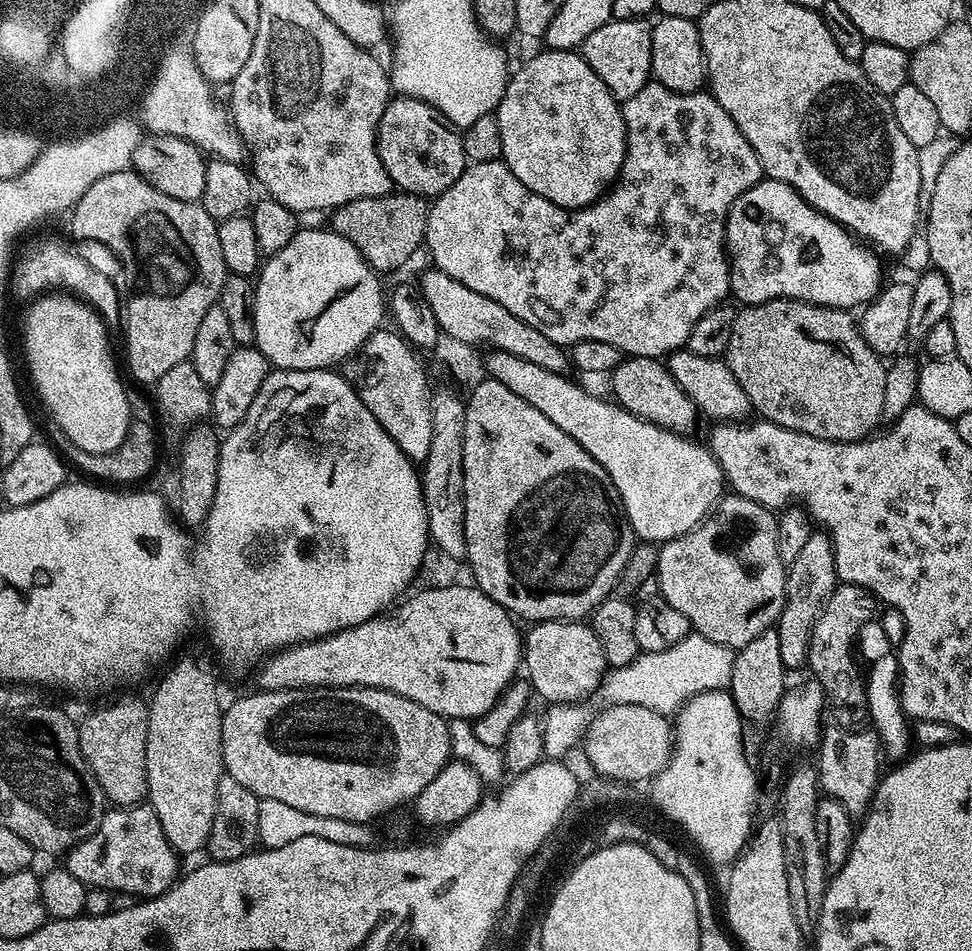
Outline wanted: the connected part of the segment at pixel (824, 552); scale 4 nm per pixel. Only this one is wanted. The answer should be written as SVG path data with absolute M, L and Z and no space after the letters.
M823 530L813 531L806 541L806 546L799 551L798 558L787 565L787 570L784 605L774 627L778 634L778 647L782 653L785 669L803 669L808 662L814 626L823 614L826 602L838 583L832 537Z

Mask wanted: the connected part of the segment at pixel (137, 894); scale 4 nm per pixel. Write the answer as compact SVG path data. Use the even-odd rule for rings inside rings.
M147 803L112 806L107 809L100 829L66 853L66 867L74 878L94 888L107 888L113 893L125 892L128 898L151 898L164 895L178 879L178 853L162 828L158 814Z

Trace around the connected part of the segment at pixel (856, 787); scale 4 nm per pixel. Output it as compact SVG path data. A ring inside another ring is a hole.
M831 726L832 728L825 727L822 735L818 741L818 749L820 748L820 762L818 761L819 771L819 791L823 793L825 797L831 798L839 802L844 809L854 818L863 817L864 813L867 812L868 807L872 804L872 799L876 793L876 785L880 783L880 777L882 767L880 768L880 760L882 761L882 745L879 736L876 735L875 731L867 730L868 732L856 732L860 730L853 730L848 726Z

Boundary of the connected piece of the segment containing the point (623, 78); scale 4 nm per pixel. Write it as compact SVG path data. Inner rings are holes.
M605 19L588 37L584 45L578 48L584 61L606 82L610 94L621 102L634 98L642 86L652 80L652 67L650 66L650 38L652 37L652 24L647 19L642 20L614 20Z

